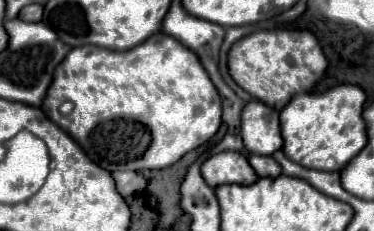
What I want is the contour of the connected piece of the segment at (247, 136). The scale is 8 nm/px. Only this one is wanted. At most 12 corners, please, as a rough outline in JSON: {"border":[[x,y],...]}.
{"border":[[253,99],[243,109],[249,153],[283,147],[279,111]]}

